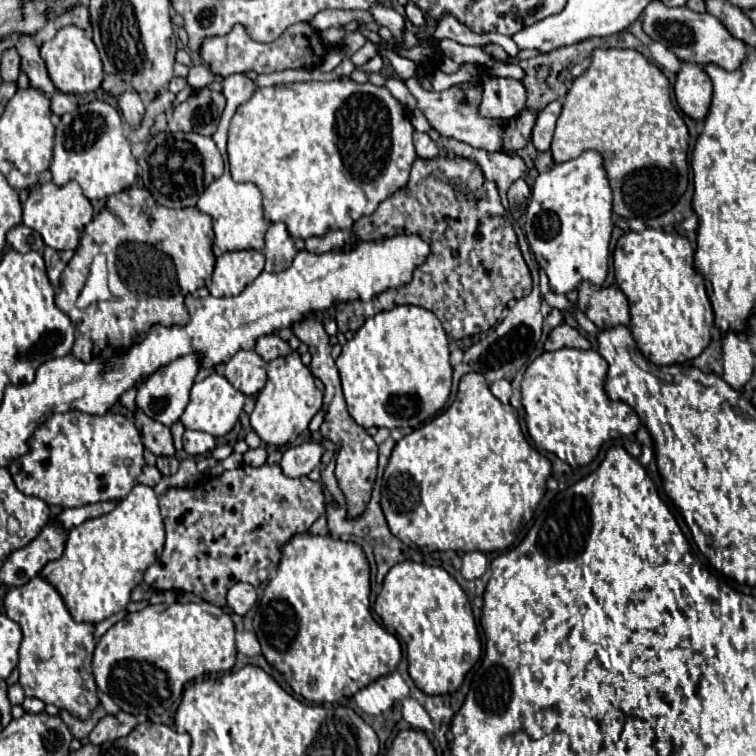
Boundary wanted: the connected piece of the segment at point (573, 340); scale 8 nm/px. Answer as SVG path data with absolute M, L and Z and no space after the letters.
M560 323L558 327L554 327L544 343L546 351L556 351L562 347L574 347L574 349L590 349L588 339L584 339L574 327Z

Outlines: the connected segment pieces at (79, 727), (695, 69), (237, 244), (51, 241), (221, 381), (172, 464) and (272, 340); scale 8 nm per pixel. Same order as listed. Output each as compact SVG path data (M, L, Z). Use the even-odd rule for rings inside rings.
M98 703L96 705L96 709L92 711L92 715L88 717L88 719L78 719L78 717L72 717L72 713L68 713L66 709L62 709L60 711L60 717L64 719L64 723L70 727L70 731L72 731L72 735L76 737L76 739L86 739L88 735L90 735L90 731L94 729L94 725L102 719L106 715L106 711L104 711L104 707Z
M684 61L676 75L674 95L678 107L688 117L692 117L694 121L704 119L710 109L710 97L712 97L712 81L708 73L704 73L704 67L698 63Z
M226 171L220 179L208 185L208 189L198 199L196 207L214 219L216 245L222 251L264 247L264 233L268 229L268 223L262 217L262 193L254 183L236 183L230 177L230 171Z
M70 181L62 187L54 183L42 183L34 187L24 203L24 225L38 231L44 239L44 243L56 251L76 249L80 241L80 233L88 225L88 221L94 217L90 201L84 197L80 185L76 181Z
M212 373L210 377L206 377L200 383L194 383L192 393L190 393L190 403L186 407L186 411L182 413L180 421L184 423L186 429L196 429L196 431L204 431L210 433L214 437L226 435L232 431L232 427L236 425L242 407L244 407L244 393L240 393L238 389L232 387L232 383L220 375L220 373Z
M158 457L156 467L160 469L162 475L172 475L178 469L178 459L176 457Z
M272 333L272 335L260 337L260 339L256 341L254 351L268 363L268 361L272 361L272 359L284 355L284 353L288 355L292 349L290 349L290 345L288 345L284 339L280 339L278 333Z

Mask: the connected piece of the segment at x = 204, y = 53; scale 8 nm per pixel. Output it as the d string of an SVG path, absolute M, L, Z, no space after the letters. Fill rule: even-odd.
M296 23L284 31L284 35L272 43L258 43L252 41L246 31L236 25L228 35L224 37L208 37L204 39L200 47L202 61L222 77L228 77L232 73L276 73L286 69L312 69L318 67L326 57L326 43L322 41L320 33L312 27L312 23Z

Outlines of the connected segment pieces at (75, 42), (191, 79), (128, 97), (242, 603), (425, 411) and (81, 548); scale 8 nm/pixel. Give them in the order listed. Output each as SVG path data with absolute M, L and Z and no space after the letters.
M64 27L56 33L54 39L46 41L40 47L40 55L48 67L48 75L54 83L54 87L62 93L74 93L74 95L84 95L84 93L92 93L102 85L102 61L100 61L100 53L96 49L96 45L92 43L92 39L88 39L84 35L84 29L80 27Z
M198 65L198 67L190 67L190 73L186 77L190 89L200 89L200 87L206 87L210 81L214 79L214 73L204 67L204 65Z
M126 89L118 95L118 107L130 127L138 127L144 115L144 103L142 97L134 89Z
M236 583L228 591L228 607L236 615L244 617L254 603L256 603L256 589L252 585L248 585L248 583Z
M400 305L380 311L342 347L336 367L350 417L368 427L418 427L440 411L452 387L449 338L438 317L422 307Z
M136 483L118 507L102 517L88 519L68 533L64 555L50 561L40 575L62 595L76 621L100 623L130 603L132 589L142 583L144 571L158 561L164 549L164 521L152 487Z

